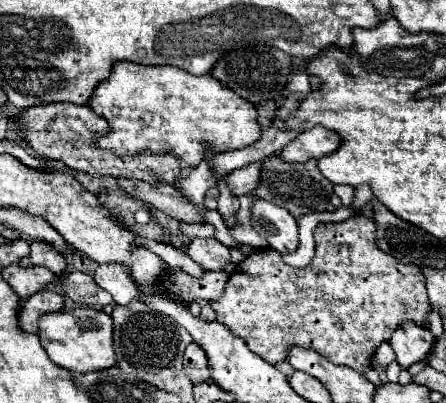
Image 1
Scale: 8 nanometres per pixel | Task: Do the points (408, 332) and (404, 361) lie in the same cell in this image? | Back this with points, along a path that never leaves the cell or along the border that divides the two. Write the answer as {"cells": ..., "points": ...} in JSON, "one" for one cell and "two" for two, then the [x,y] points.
{"cells":"one","points":[[411,358]]}

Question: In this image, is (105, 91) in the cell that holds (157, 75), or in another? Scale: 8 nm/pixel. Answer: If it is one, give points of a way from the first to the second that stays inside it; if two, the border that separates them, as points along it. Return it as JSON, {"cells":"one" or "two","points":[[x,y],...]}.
{"cells":"one","points":[[131,84]]}

